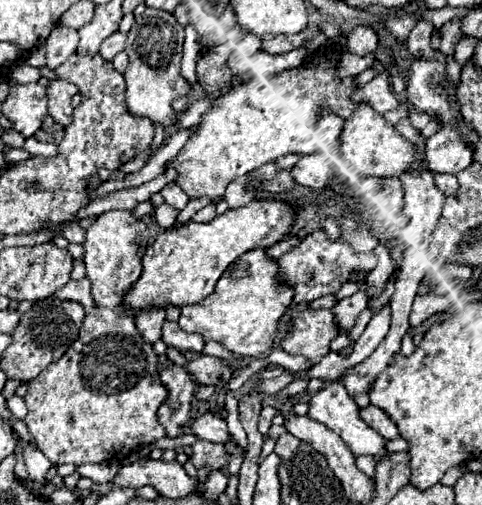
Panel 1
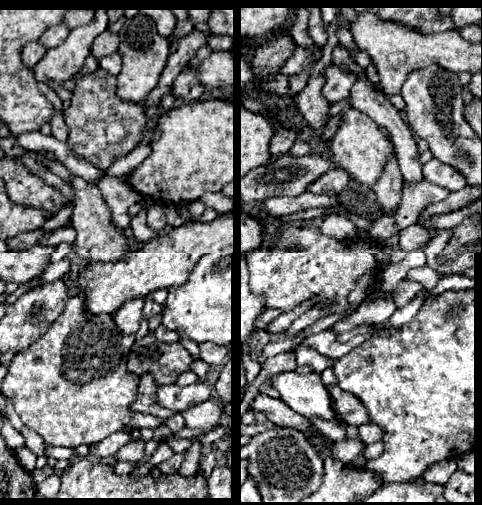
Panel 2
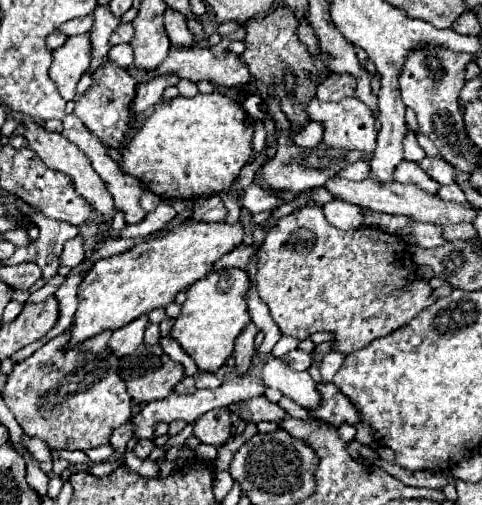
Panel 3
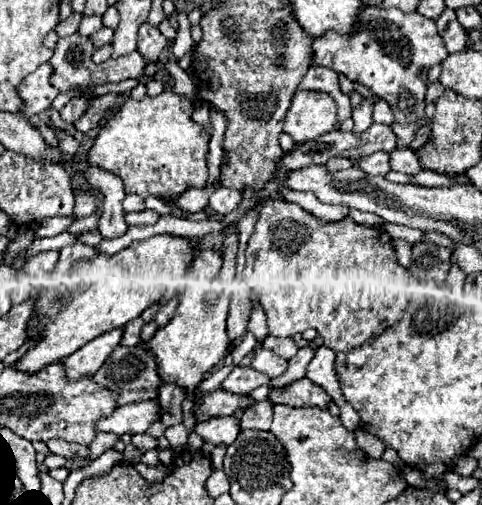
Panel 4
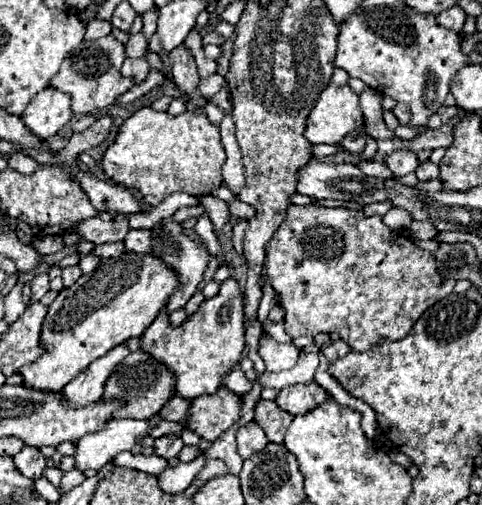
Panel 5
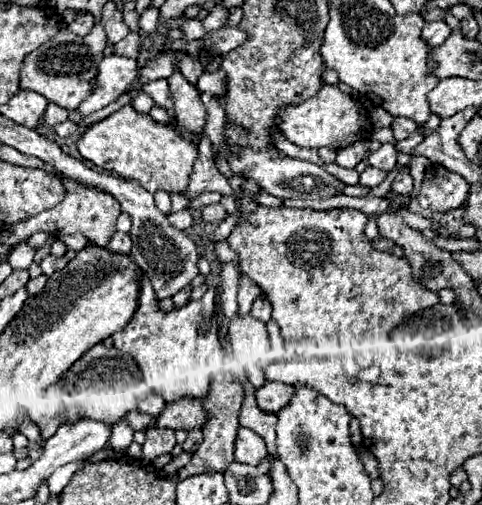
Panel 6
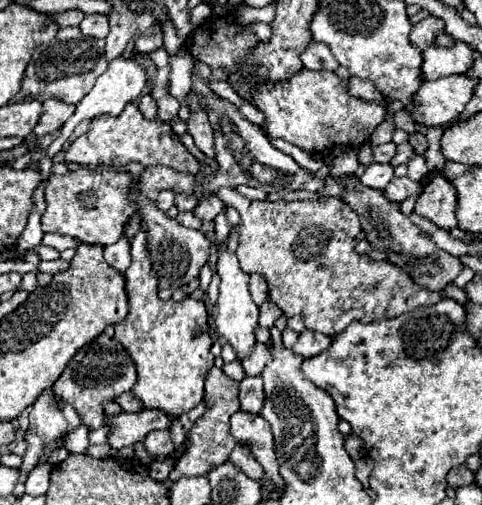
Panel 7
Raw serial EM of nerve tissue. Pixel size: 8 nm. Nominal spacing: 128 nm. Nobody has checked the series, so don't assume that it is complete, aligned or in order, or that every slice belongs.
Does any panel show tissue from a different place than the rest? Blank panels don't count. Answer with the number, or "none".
none

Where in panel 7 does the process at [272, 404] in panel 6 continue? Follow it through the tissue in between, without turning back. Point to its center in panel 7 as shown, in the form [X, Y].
[251, 394]

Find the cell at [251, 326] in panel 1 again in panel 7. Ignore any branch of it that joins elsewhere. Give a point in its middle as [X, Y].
[172, 347]

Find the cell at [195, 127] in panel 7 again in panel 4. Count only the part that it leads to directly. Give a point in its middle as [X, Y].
[151, 41]

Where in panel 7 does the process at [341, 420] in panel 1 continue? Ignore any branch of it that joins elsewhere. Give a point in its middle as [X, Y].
[237, 318]

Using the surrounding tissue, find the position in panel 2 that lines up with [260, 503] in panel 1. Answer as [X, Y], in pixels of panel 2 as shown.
[247, 492]

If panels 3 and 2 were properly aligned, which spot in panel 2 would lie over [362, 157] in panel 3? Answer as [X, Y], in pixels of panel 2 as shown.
[361, 165]

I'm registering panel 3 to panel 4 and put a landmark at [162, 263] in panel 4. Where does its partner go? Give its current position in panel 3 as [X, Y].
[181, 259]

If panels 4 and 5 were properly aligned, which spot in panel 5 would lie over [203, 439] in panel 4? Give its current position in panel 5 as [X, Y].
[223, 445]

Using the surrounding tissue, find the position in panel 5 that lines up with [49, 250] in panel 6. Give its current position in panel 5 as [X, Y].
[61, 262]

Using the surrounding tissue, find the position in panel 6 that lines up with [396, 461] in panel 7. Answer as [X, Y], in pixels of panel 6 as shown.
[395, 464]

